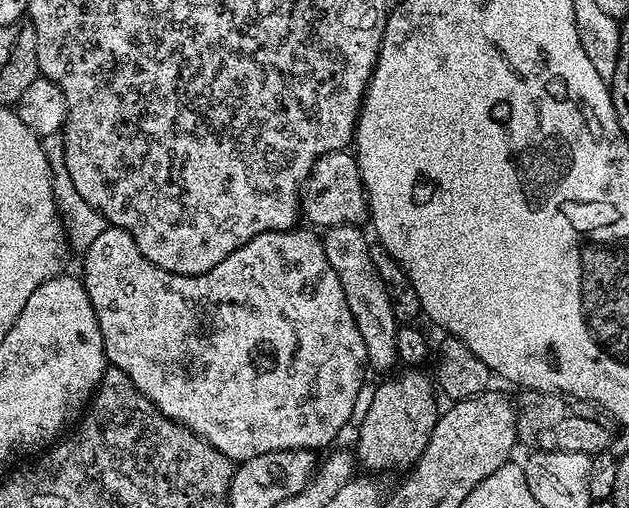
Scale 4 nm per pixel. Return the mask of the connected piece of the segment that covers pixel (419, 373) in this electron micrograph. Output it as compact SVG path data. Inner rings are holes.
M405 369L402 372L402 375L389 377L394 379L386 383L376 384L367 417L356 428L355 459L360 466L362 463L369 470L366 472L393 471L396 467L412 468L423 449L427 449L431 429L435 429L437 424L439 406L434 380L430 376L428 379L421 369Z

